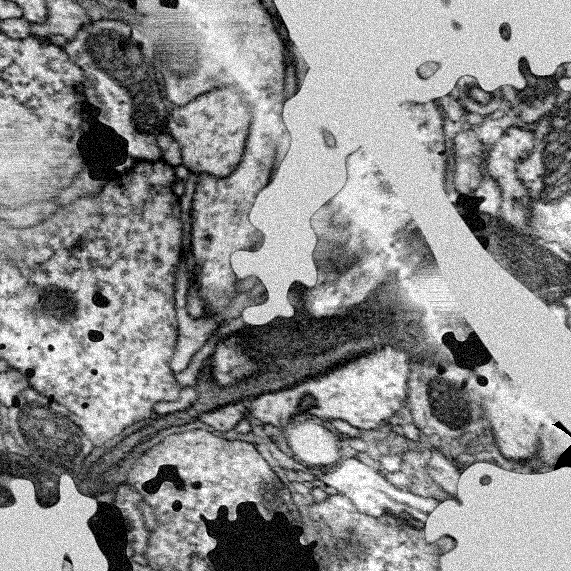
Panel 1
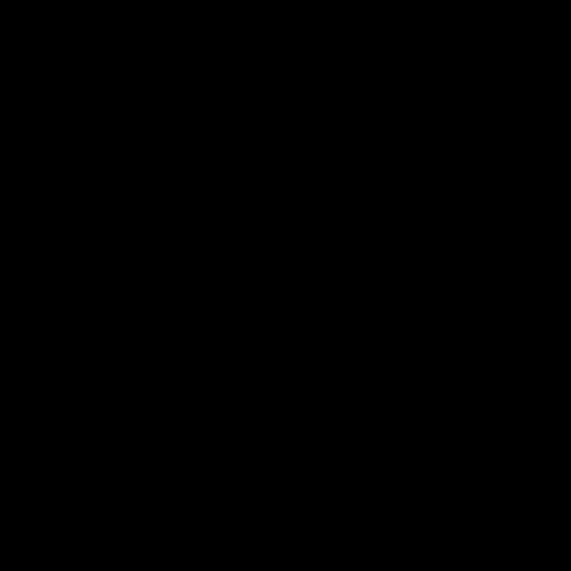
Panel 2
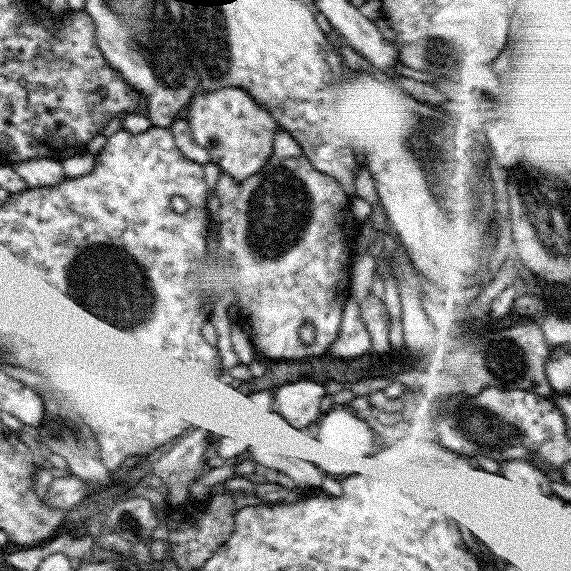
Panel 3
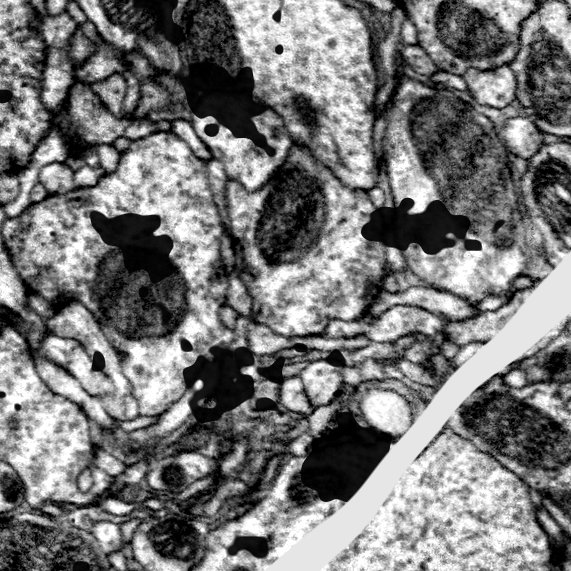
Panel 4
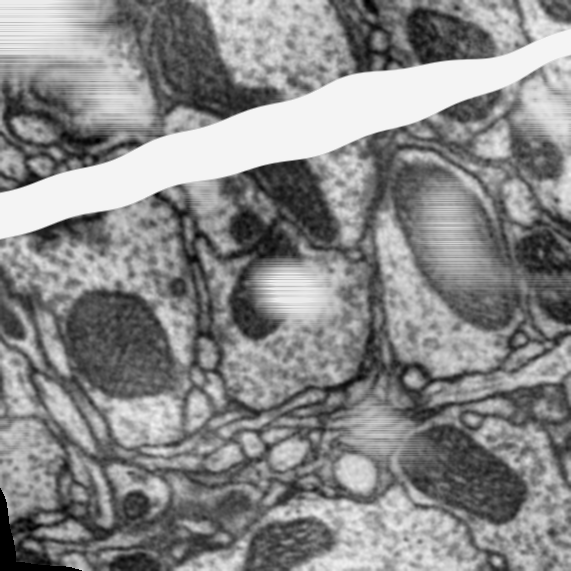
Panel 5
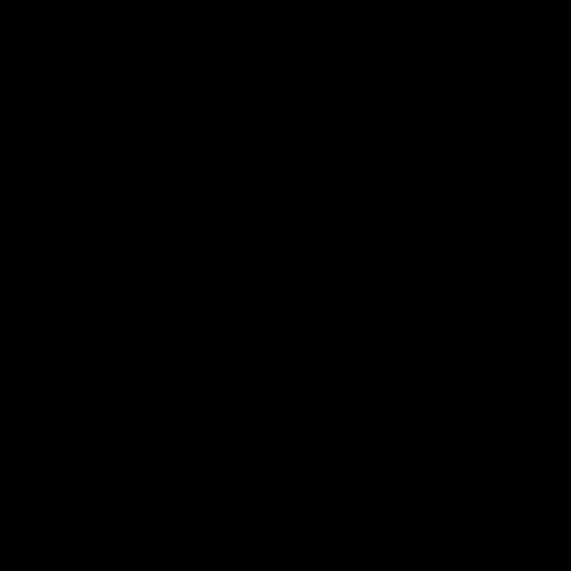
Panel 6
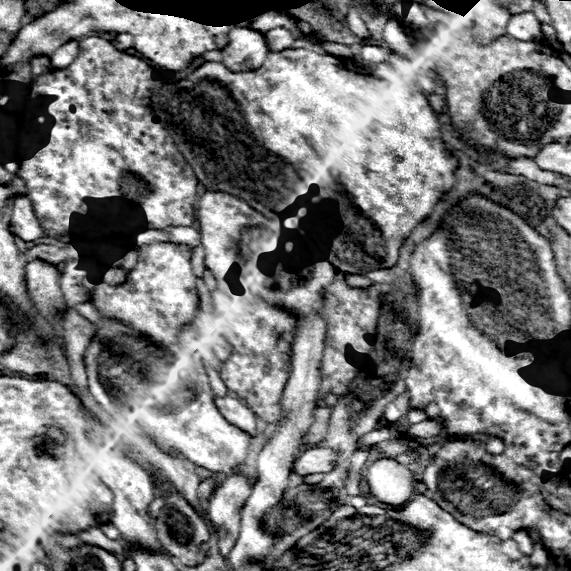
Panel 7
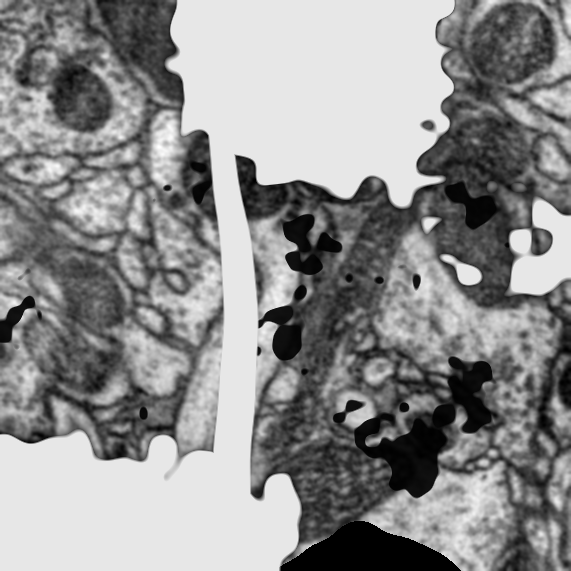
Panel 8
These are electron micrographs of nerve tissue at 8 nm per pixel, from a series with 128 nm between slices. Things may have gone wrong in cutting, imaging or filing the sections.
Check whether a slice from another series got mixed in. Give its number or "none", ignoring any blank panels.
none

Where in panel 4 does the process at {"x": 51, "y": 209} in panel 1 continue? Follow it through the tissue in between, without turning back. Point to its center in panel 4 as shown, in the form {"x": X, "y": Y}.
{"x": 58, "y": 179}

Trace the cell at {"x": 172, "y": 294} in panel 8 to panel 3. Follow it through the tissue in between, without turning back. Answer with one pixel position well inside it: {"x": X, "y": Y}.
{"x": 287, "y": 238}

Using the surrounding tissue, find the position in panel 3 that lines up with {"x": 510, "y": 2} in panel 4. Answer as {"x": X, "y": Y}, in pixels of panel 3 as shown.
{"x": 502, "y": 4}

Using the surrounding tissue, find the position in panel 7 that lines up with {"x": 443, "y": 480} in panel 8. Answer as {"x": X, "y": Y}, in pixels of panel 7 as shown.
{"x": 479, "y": 548}

